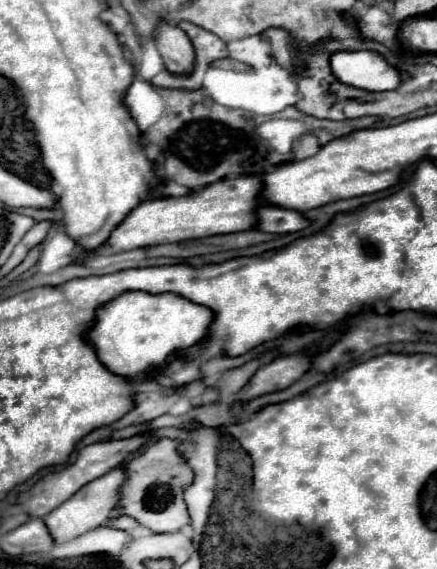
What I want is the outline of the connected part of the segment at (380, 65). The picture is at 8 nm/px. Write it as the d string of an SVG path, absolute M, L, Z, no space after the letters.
M336 51L330 69L340 83L364 91L392 91L402 83L402 73L376 51Z

